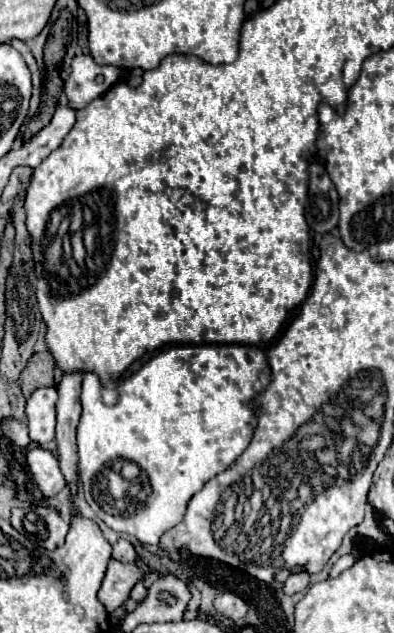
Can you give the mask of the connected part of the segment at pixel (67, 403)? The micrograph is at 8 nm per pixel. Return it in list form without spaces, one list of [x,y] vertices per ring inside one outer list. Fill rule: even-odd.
[[[83,371],[63,373],[61,383],[57,385],[59,401],[57,401],[57,445],[59,445],[59,463],[61,471],[71,483],[77,475],[77,443],[75,443],[75,429],[81,417],[81,379]]]

